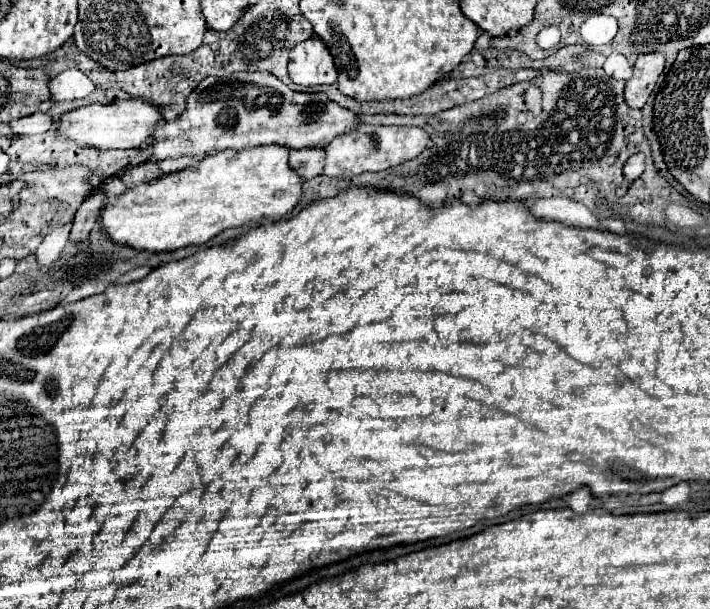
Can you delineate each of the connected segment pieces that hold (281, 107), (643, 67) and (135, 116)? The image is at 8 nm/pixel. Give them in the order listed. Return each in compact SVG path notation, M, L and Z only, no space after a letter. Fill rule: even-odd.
M233 73L231 77L207 77L197 89L189 95L187 109L161 129L157 129L157 145L153 149L153 161L161 161L167 157L207 157L215 151L225 149L245 149L255 145L283 145L287 149L303 149L303 147L325 147L333 137L347 133L357 127L357 117L353 111L339 107L333 101L325 101L325 93L297 93L287 87L283 81L273 77L271 73Z
M663 53L641 55L635 63L635 73L625 85L625 101L633 109L641 109L649 95L655 91L659 77L663 75L667 59Z
M117 99L111 105L87 105L65 113L59 121L59 133L75 143L93 145L97 149L141 149L153 143L153 131L163 121L161 109L143 99Z

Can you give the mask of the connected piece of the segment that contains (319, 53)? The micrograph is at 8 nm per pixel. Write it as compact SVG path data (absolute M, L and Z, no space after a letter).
M319 37L295 45L289 53L289 77L297 85L333 85L337 69Z

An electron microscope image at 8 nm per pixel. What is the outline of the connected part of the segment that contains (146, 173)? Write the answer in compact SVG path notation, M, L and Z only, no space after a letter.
M147 161L147 163L139 163L135 167L129 167L123 175L121 175L121 181L127 185L127 187L133 187L137 183L145 183L145 181L153 181L159 177L159 169L157 169L157 163L153 161Z

